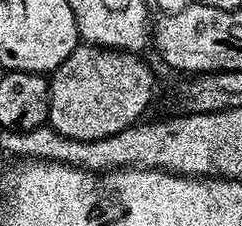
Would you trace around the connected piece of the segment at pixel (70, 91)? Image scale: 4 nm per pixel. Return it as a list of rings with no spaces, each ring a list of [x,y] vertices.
[[[79,44],[49,75],[50,107],[48,108],[48,124],[55,132],[72,140],[100,140],[120,132],[124,128],[135,125],[138,118],[150,106],[154,98],[154,74],[148,63],[134,52],[124,50],[108,50],[105,46]]]

